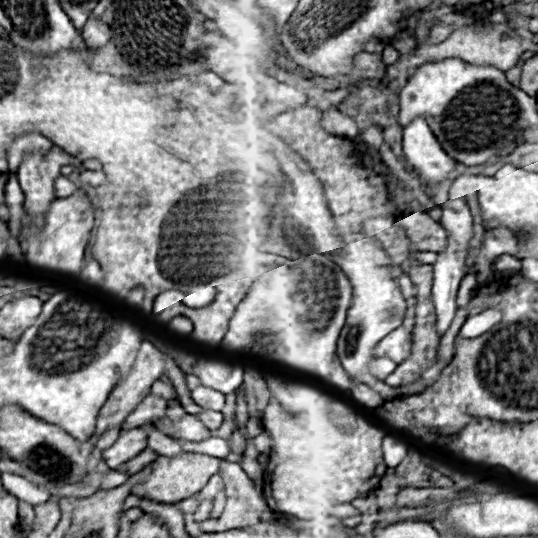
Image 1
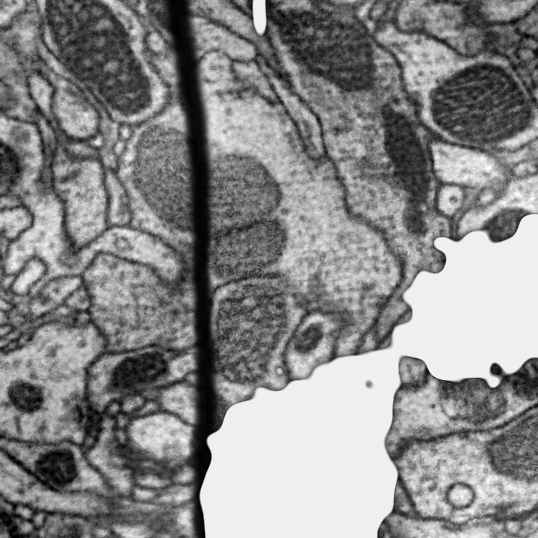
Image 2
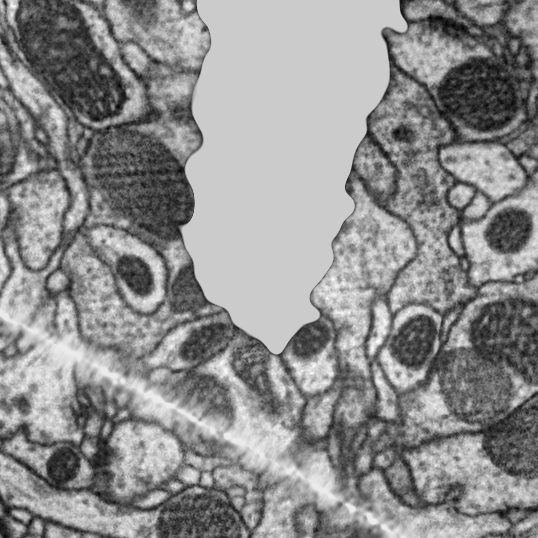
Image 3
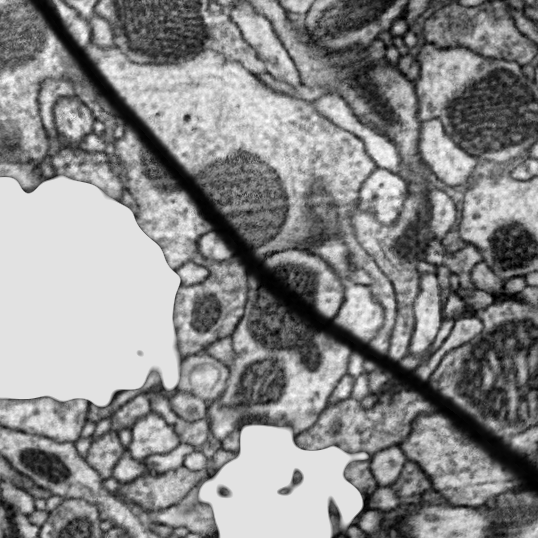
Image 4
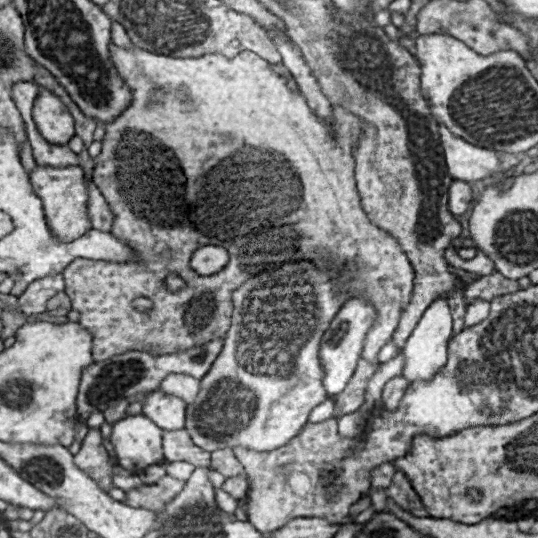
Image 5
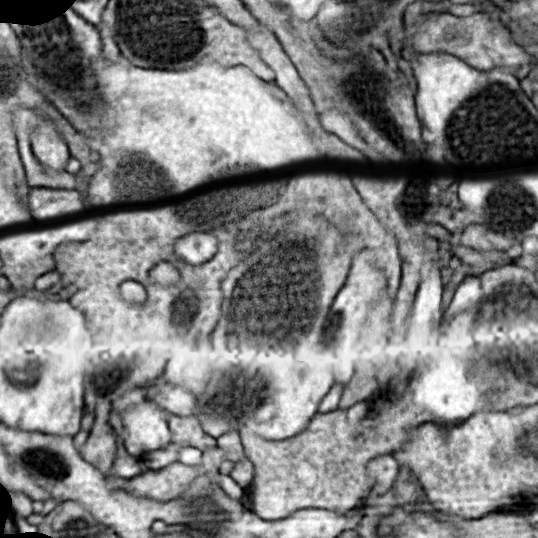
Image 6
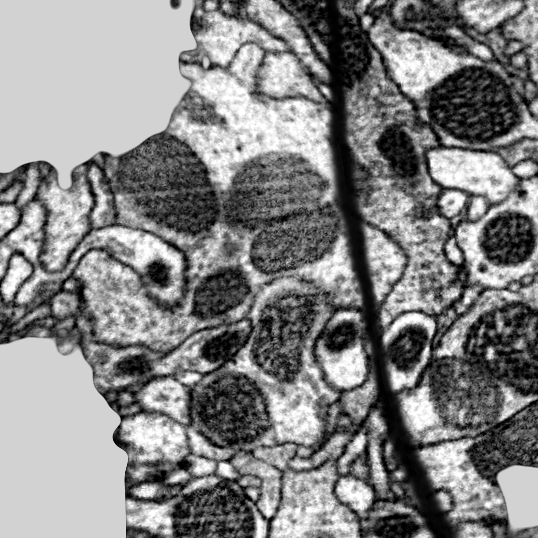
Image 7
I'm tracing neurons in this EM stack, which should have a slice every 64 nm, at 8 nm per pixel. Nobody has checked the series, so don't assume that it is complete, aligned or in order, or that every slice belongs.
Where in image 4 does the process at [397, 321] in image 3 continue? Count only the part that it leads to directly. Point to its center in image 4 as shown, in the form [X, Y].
[428, 312]

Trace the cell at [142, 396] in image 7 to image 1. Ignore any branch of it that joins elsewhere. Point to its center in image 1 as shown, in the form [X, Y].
[208, 399]

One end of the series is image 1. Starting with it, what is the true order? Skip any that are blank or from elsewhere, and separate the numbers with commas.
1, 4, 6, 5, 2, 7, 3

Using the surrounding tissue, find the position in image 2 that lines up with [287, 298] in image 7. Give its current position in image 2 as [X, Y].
[247, 304]

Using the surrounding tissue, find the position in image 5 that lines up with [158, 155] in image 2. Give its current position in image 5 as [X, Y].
[132, 158]

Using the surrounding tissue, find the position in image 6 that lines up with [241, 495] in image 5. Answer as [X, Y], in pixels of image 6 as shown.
[248, 483]

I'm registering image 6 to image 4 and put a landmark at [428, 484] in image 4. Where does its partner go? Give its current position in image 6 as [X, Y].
[418, 495]

